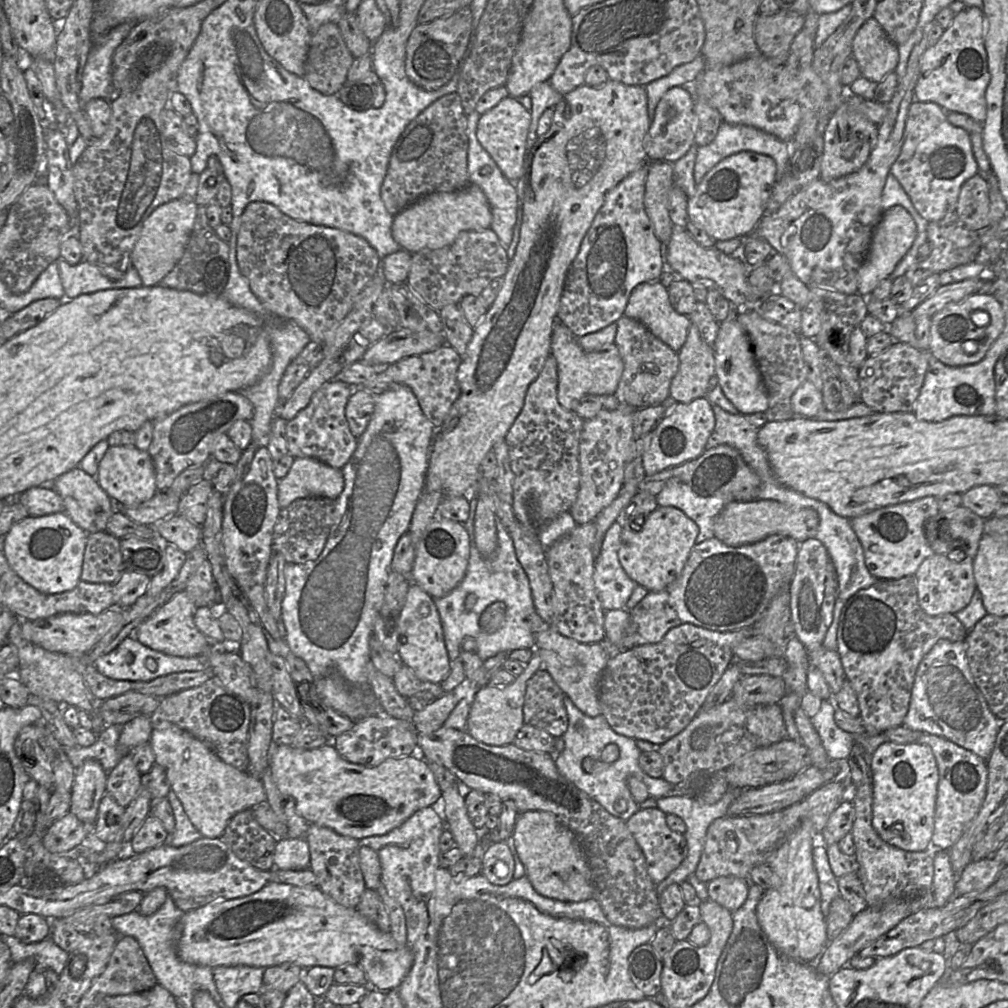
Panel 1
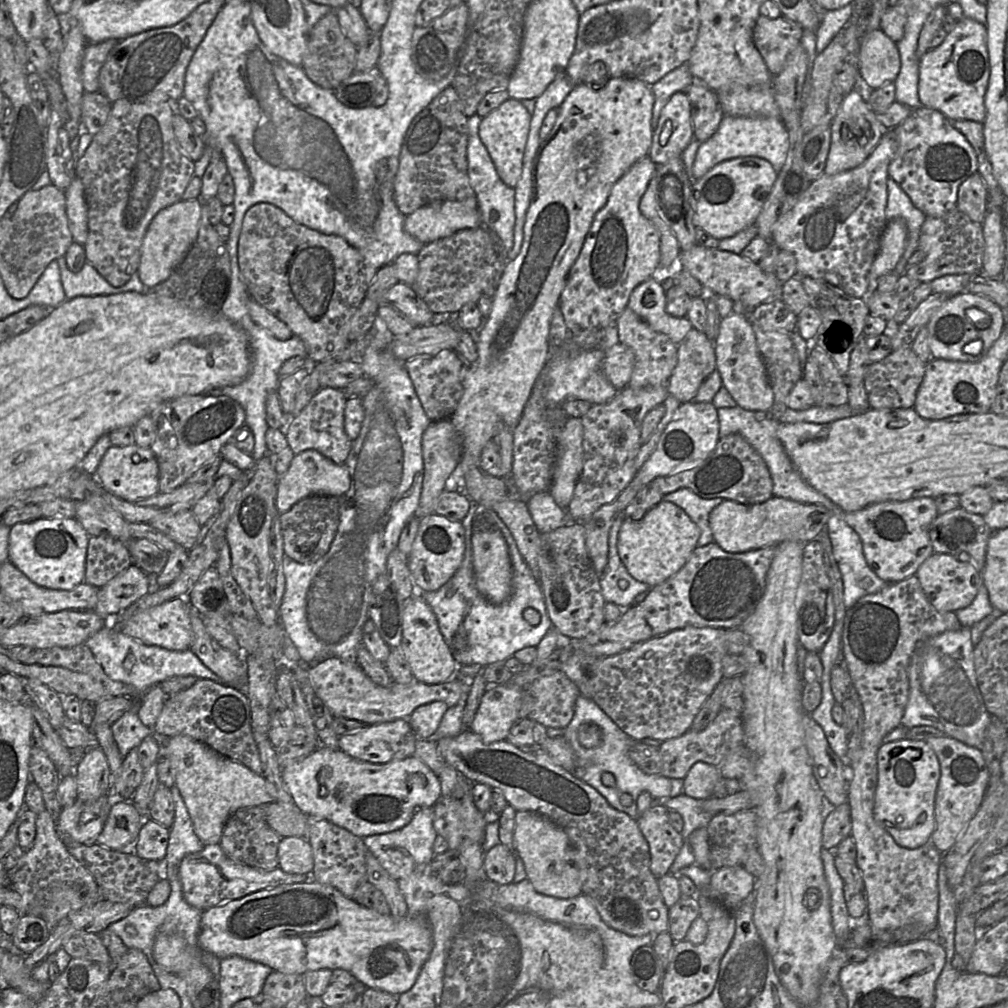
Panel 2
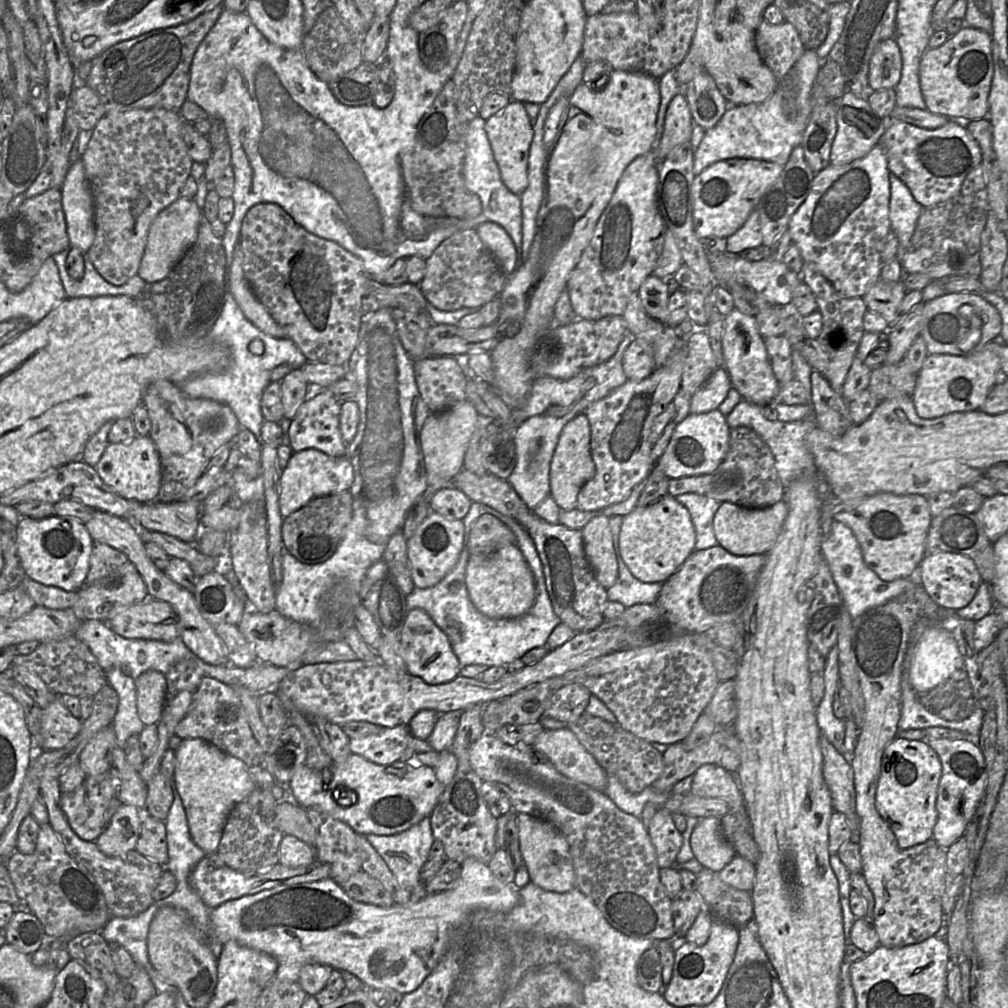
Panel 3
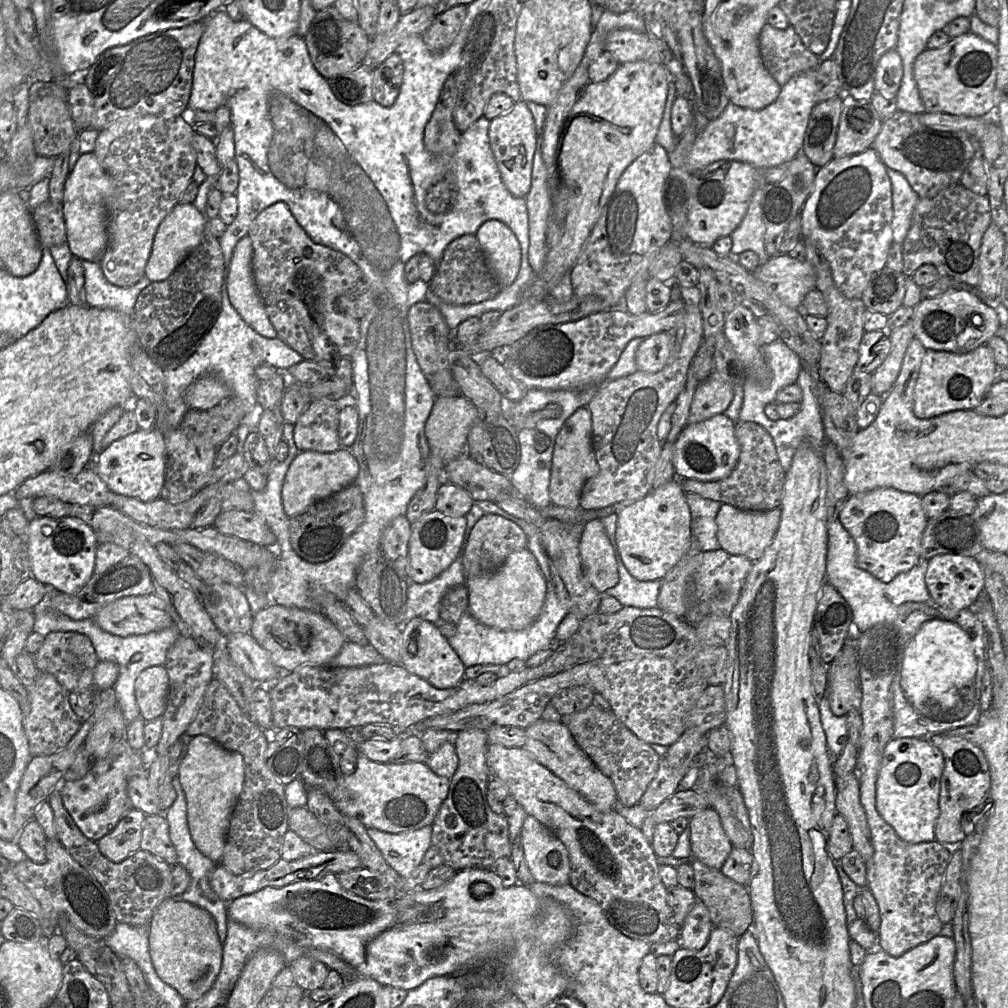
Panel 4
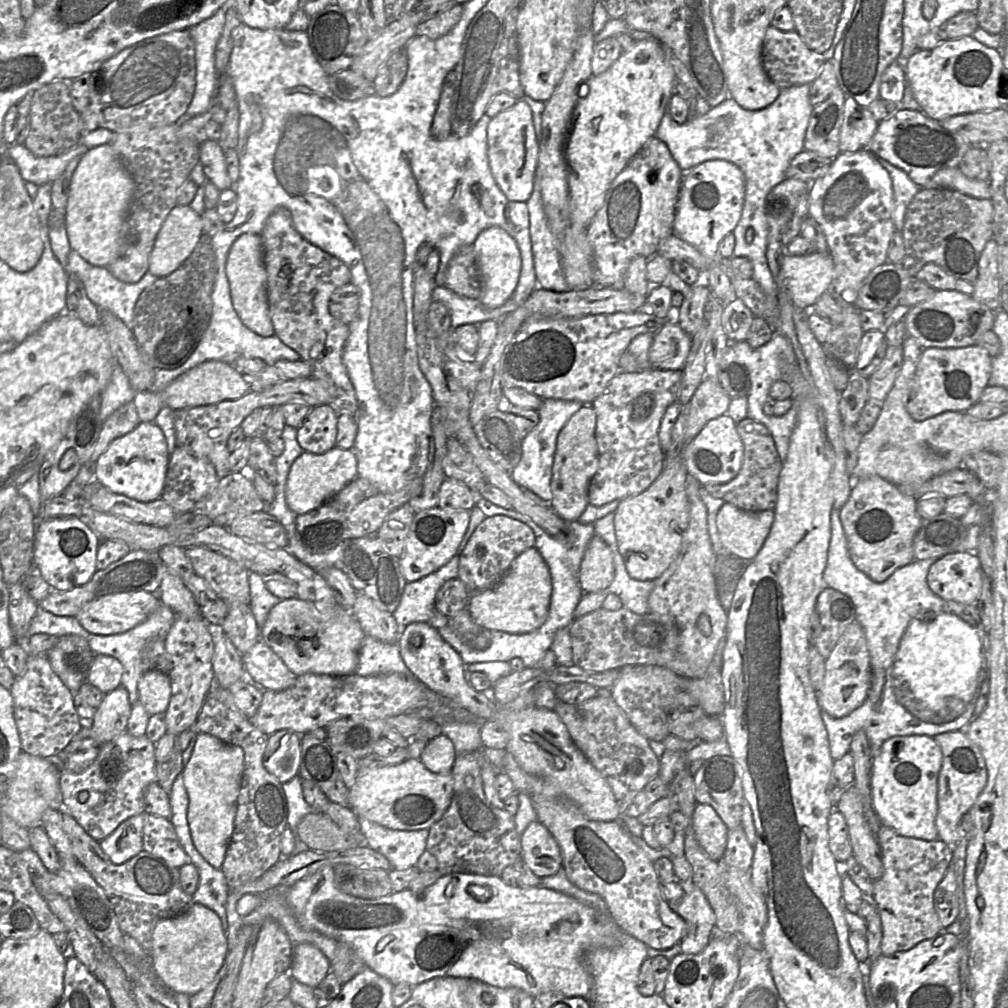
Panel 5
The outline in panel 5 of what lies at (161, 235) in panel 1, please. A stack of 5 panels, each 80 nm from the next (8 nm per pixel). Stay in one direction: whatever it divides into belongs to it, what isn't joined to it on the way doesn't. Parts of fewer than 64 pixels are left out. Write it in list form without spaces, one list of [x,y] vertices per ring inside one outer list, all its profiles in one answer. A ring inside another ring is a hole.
[[[176,205],[159,230],[149,257],[148,272],[165,277],[192,253],[203,234],[201,215],[189,205]]]

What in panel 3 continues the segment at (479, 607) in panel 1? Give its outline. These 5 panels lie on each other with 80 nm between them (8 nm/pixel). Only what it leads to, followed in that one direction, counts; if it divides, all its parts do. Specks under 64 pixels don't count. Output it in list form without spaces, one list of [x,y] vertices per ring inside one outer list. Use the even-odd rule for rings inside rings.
[[[472,502],[467,515],[463,518],[463,548],[458,562],[452,570],[435,586],[425,589],[414,588],[407,596],[407,610],[424,610],[443,631],[450,627],[461,629],[461,641],[451,645],[461,667],[468,665],[505,666],[520,659],[533,648],[546,645],[553,629],[561,622],[555,614],[547,592],[543,567],[533,539],[516,519],[504,516],[484,504]],[[484,513],[491,514],[508,526],[516,536],[515,545],[521,550],[535,581],[535,602],[529,611],[518,618],[491,619],[481,614],[469,598],[466,587],[466,566],[469,559],[468,541],[472,524]]]

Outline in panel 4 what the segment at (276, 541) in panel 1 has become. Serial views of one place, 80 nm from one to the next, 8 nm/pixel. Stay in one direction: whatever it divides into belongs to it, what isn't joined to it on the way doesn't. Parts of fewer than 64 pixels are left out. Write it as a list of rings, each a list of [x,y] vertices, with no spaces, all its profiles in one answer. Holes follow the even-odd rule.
[[[352,483],[289,518],[291,546],[295,553],[307,562],[325,562],[331,559],[344,542],[355,533],[363,523],[364,518],[365,509],[362,492],[355,483]]]

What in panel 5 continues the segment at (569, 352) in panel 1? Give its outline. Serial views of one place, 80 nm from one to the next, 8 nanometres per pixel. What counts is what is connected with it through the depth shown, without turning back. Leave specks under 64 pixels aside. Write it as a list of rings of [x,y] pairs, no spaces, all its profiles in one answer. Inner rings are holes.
[[[667,320],[654,333],[649,350],[650,367],[660,370],[683,370],[692,346],[690,337],[676,320]]]

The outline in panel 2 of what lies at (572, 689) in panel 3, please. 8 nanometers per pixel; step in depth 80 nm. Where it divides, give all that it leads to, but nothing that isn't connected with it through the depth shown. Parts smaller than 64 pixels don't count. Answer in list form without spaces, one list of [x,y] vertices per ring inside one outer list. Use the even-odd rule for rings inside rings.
[[[556,671],[553,674],[542,676],[534,680],[525,688],[531,694],[535,703],[528,718],[534,720],[546,728],[566,728],[573,718],[575,703],[580,696],[580,691],[563,672]]]

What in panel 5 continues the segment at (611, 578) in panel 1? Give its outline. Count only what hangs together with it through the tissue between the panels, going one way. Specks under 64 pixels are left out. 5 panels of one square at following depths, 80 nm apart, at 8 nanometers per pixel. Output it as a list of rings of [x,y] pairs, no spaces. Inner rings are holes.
[[[617,556],[617,570],[614,569],[614,580],[607,591],[619,596],[623,607],[639,615],[650,612],[648,598],[654,586],[655,581],[638,581],[631,578],[622,556]]]

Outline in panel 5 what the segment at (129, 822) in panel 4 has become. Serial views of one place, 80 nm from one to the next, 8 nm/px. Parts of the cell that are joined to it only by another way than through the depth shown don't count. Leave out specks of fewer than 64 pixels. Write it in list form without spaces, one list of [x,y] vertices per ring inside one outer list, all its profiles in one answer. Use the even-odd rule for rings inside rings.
[[[143,814],[132,816],[99,842],[103,853],[113,864],[123,864],[143,851],[143,824]]]

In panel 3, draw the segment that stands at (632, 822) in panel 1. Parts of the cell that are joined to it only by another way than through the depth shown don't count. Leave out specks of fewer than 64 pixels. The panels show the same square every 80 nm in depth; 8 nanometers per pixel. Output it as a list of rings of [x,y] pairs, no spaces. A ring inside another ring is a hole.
[[[658,807],[647,832],[655,850],[658,867],[672,867],[683,843],[682,834],[673,823],[672,813]]]

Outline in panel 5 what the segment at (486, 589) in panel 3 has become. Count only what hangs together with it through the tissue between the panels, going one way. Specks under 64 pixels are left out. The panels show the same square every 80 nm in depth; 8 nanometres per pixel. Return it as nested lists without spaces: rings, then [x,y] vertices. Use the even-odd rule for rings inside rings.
[[[529,548],[517,556],[500,582],[488,590],[470,594],[469,613],[485,630],[525,634],[538,629],[547,619],[552,594],[549,568],[540,552]]]

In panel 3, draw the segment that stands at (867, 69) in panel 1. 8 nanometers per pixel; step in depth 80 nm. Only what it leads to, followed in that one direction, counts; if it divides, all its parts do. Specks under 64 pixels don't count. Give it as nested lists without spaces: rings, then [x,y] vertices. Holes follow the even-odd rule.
[[[894,38],[877,45],[869,62],[868,82],[873,91],[895,89],[900,81],[902,59]]]

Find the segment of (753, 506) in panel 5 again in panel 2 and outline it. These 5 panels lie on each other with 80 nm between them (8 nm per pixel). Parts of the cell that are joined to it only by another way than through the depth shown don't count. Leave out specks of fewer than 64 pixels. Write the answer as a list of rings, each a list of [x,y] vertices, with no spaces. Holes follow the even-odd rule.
[[[730,434],[721,438],[709,457],[697,466],[674,472],[665,477],[658,477],[651,483],[657,485],[663,495],[675,492],[681,488],[686,488],[705,499],[721,498],[744,505],[760,504],[773,497],[773,481],[765,461],[740,434]]]

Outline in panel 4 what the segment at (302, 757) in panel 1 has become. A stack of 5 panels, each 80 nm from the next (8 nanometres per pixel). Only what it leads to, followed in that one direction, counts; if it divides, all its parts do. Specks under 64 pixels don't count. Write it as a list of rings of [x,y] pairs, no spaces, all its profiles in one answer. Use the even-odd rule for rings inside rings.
[[[359,754],[355,772],[343,774],[333,792],[327,795],[343,816],[357,818],[366,828],[398,833],[431,825],[447,797],[449,786],[449,778],[437,775],[424,762],[380,763]]]

